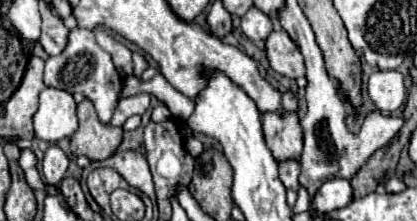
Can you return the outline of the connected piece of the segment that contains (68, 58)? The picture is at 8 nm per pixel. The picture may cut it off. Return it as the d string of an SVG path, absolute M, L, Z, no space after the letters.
M73 29L69 33L69 43L67 47L55 55L49 57L45 63L45 85L47 87L57 87L57 89L67 89L69 93L83 93L89 101L93 101L99 119L103 123L109 123L115 105L119 101L119 91L123 87L123 77L117 73L111 55L103 51L91 29Z

